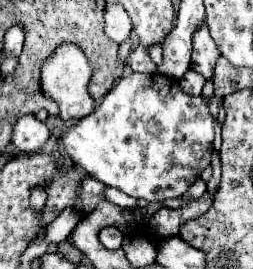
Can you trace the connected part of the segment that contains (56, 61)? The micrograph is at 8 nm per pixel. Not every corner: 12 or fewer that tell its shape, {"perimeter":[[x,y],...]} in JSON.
{"perimeter":[[76,45],[44,63],[42,91],[62,121],[96,109],[88,61]]}

